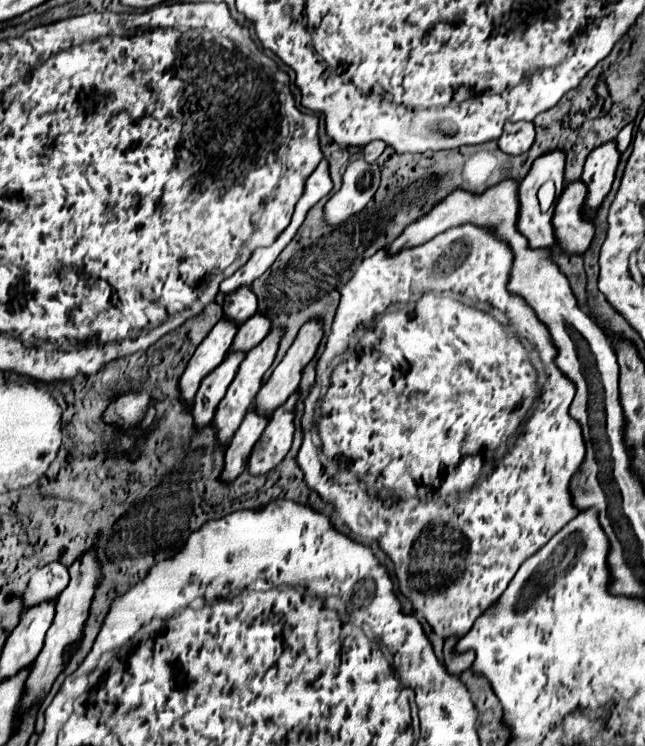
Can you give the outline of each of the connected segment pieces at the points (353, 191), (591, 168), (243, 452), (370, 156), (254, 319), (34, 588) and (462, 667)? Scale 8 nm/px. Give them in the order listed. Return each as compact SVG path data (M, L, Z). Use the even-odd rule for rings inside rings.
M365 160L351 162L343 174L341 190L335 192L323 208L323 222L327 226L339 226L351 216L359 214L373 198L377 188L379 166L367 164Z
M605 142L601 146L597 146L585 160L585 170L581 180L587 184L589 188L589 196L585 202L585 216L591 218L591 212L599 208L601 200L607 196L607 192L611 190L617 166L619 166L619 150L617 150L617 142Z
M251 410L245 416L243 424L239 426L239 430L235 432L233 440L229 442L229 446L225 450L225 468L219 476L219 480L233 482L247 468L247 458L249 458L255 442L261 438L265 426L267 426L267 418L257 416L255 410Z
M375 140L363 148L363 156L367 162L375 162L383 150L385 150L385 144L381 140Z
M251 316L247 322L243 322L235 334L235 340L229 348L229 352L249 352L251 348L255 348L265 336L269 334L269 324L265 316Z
M51 562L47 566L43 566L31 580L29 586L25 590L25 608L35 606L47 598L57 598L59 592L63 592L63 588L69 582L69 572L61 562Z
M455 638L445 642L445 666L451 674L461 674L465 672L471 662L473 662L473 652L465 652L465 654L453 654L453 646L455 646Z

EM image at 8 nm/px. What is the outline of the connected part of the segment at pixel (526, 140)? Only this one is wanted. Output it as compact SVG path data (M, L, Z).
M509 122L503 130L503 136L497 140L499 148L505 154L523 154L531 148L535 138L535 124L533 122Z

